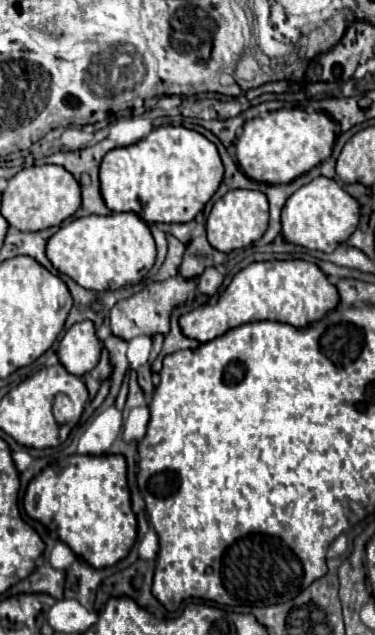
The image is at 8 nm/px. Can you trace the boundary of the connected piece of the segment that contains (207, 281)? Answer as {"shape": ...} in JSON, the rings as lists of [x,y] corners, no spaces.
{"shape":[[[207,267],[207,271],[199,275],[199,291],[205,295],[215,295],[221,283],[223,283],[223,275],[219,273],[217,267]]]}

